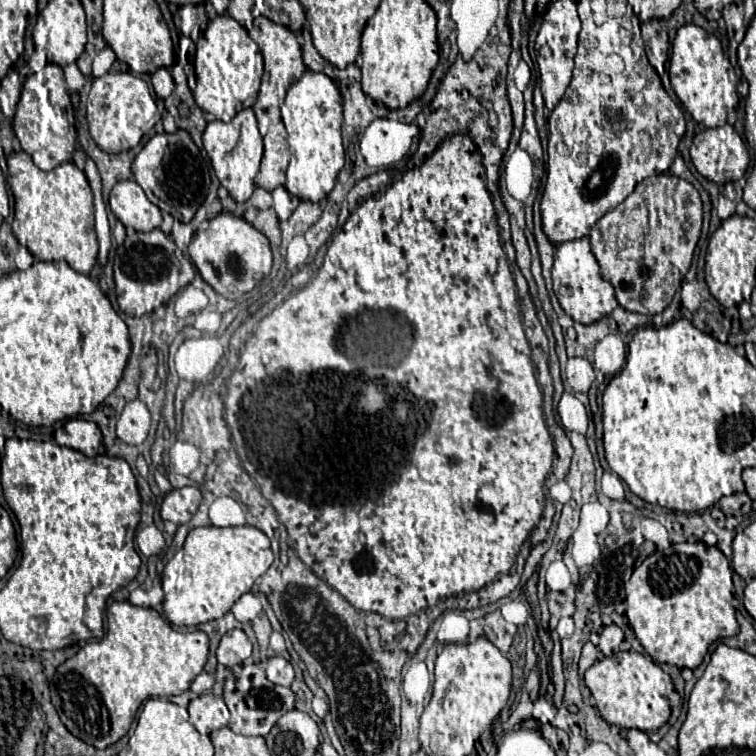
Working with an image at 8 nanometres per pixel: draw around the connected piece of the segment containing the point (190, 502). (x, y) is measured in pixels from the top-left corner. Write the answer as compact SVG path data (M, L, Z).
M182 487L172 489L160 507L160 515L164 521L172 521L176 525L188 523L202 503L202 493L198 487Z

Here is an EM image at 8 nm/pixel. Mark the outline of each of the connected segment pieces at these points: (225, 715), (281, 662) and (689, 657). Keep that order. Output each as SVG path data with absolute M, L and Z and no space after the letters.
M212 693L198 695L188 705L190 723L198 729L200 735L210 735L216 729L226 727L230 720L230 712L222 697Z
M278 655L270 657L268 667L266 667L266 677L276 685L290 687L294 681L294 667L284 657L278 657Z
M676 543L668 551L654 551L644 559L644 563L634 569L626 585L626 617L640 645L658 663L668 663L676 667L696 669L708 647L714 641L732 637L738 633L738 621L734 617L732 601L732 569L728 559L718 547L708 547L706 543Z

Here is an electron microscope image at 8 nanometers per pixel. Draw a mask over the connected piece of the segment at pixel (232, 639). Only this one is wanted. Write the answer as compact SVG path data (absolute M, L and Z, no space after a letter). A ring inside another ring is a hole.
M242 629L228 631L218 645L218 663L226 667L234 667L248 659L252 653L252 643L248 641L246 633Z

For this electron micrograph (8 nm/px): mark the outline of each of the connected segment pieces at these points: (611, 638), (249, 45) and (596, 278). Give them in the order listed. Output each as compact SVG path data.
M610 625L610 627L604 627L604 631L600 633L600 651L610 657L610 655L616 655L618 653L618 647L620 643L624 641L624 633L618 625Z
M218 15L208 21L206 31L200 35L196 43L196 57L194 57L194 69L196 69L196 89L194 89L194 99L202 111L212 113L220 121L230 121L238 111L252 107L260 89L260 79L264 71L264 61L258 45L250 39L248 31L234 21L230 15Z
M582 237L578 241L564 241L562 245L556 247L552 279L554 279L554 293L562 309L578 323L594 323L618 307L614 287L610 285L610 281L602 277L600 265L590 249L590 237Z

